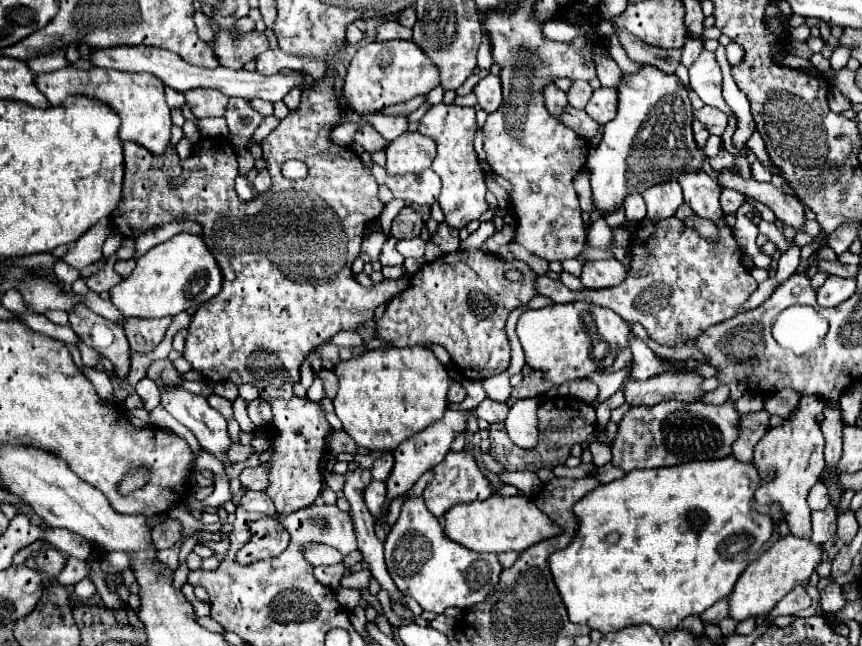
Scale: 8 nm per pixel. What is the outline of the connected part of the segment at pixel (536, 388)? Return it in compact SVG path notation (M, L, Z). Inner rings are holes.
M532 372L530 376L524 376L524 380L522 380L516 388L512 388L512 394L510 394L510 398L508 398L508 406L512 406L512 404L514 404L516 400L520 400L520 398L540 396L540 394L544 394L550 386L552 386L552 384L546 382L546 380L542 380L538 372ZM534 382L538 382L538 384L534 384ZM540 382L542 382L542 384L540 384Z

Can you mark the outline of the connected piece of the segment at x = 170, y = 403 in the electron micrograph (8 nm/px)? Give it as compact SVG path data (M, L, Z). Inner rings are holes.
M166 386L166 388L160 388L160 404L198 438L202 448L212 452L224 466L230 466L230 462L224 456L226 448L230 446L230 436L228 436L228 430L226 430L226 420L224 420L224 416L220 412L216 412L208 404L208 400L204 396L192 394L186 388L182 388L182 386Z

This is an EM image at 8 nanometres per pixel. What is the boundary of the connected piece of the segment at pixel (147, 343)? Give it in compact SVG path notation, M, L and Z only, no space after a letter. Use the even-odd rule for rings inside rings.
M124 318L124 332L126 338L132 346L132 350L136 352L148 352L152 350L156 344L160 344L160 340L164 338L168 326L170 326L172 318L154 318L154 320L144 320L144 318Z

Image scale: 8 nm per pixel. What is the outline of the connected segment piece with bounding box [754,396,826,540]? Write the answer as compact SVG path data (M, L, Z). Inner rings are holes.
M802 396L792 416L784 418L778 426L770 428L766 436L758 442L754 450L754 464L760 470L760 474L776 472L776 478L756 490L756 500L760 504L778 502L784 510L786 524L792 532L792 536L810 540L812 538L812 524L810 524L810 508L806 504L806 496L810 488L820 480L820 474L824 470L824 436L820 430L818 416L824 410L822 398L814 396Z

